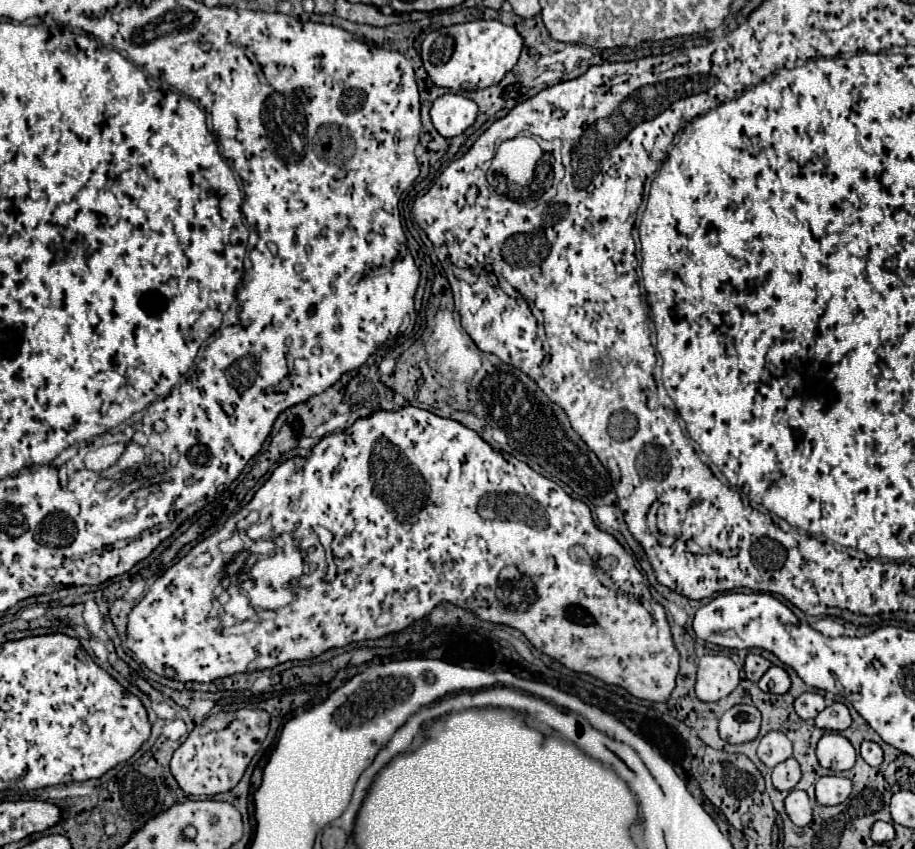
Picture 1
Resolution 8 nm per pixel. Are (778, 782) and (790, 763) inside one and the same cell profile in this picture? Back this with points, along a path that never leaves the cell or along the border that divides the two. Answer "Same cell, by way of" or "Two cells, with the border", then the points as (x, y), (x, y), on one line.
Same cell, by way of (792, 782)

